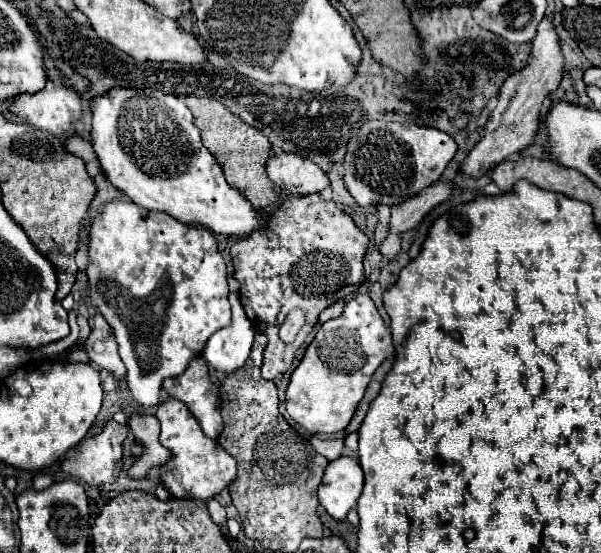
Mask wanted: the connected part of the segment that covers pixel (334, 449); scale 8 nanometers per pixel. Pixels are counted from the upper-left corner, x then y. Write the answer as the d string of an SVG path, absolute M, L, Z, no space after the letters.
M310 437L310 445L314 447L314 451L320 451L328 461L336 459L342 455L344 451L344 441L342 439L318 439L318 437Z

